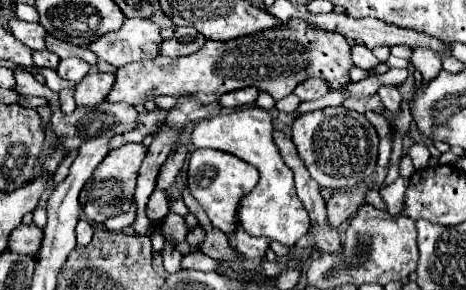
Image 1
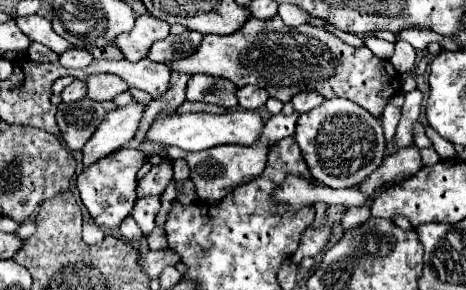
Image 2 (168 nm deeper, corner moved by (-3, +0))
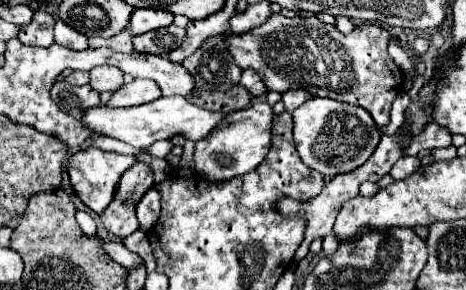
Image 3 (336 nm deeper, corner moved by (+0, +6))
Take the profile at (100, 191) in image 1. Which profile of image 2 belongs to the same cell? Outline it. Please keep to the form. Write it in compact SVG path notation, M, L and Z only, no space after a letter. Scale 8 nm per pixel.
M120 148L106 156L104 160L98 160L96 164L88 166L78 176L78 192L82 198L82 204L88 208L92 220L102 228L118 228L118 224L130 216L134 202L136 202L136 174L146 162L144 152Z

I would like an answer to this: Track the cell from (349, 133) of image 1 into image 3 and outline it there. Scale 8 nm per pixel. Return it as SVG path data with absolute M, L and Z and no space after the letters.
M311 98L309 102L301 104L297 110L293 110L293 120L293 138L301 160L323 176L337 176L355 170L367 162L381 138L379 128L373 118L369 118L367 110L329 98Z

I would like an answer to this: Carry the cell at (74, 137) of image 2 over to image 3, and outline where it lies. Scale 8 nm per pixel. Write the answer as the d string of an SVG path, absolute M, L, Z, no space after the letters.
M65 80L55 82L55 86L51 88L51 98L63 112L71 114L77 120L87 108L101 104L99 92L95 92L89 84L77 88L77 86L69 86Z

